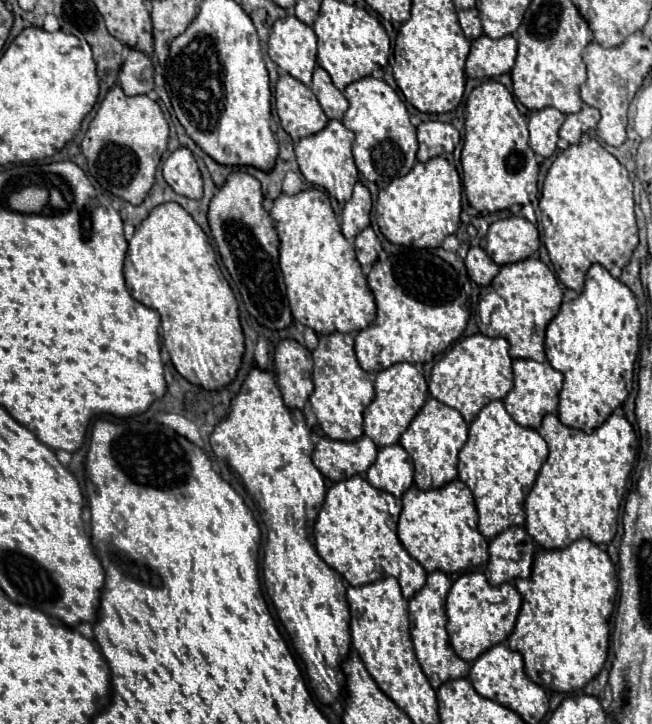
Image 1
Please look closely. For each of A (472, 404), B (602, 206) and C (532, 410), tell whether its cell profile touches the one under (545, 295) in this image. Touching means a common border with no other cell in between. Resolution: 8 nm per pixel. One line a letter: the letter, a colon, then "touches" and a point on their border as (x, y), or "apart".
A: touches (500, 337)
B: touches (558, 279)
C: touches (530, 359)

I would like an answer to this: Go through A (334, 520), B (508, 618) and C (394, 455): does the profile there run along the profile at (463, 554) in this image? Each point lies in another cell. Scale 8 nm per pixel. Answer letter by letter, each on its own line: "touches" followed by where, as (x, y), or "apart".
A: touches (402, 543)
B: touches (469, 570)
C: touches (407, 489)

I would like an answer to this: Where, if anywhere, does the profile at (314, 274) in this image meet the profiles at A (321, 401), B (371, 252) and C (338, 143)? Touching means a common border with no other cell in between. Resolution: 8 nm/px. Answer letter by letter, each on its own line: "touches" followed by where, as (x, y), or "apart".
A: touches (333, 332)
B: touches (355, 253)
C: touches (319, 188)

